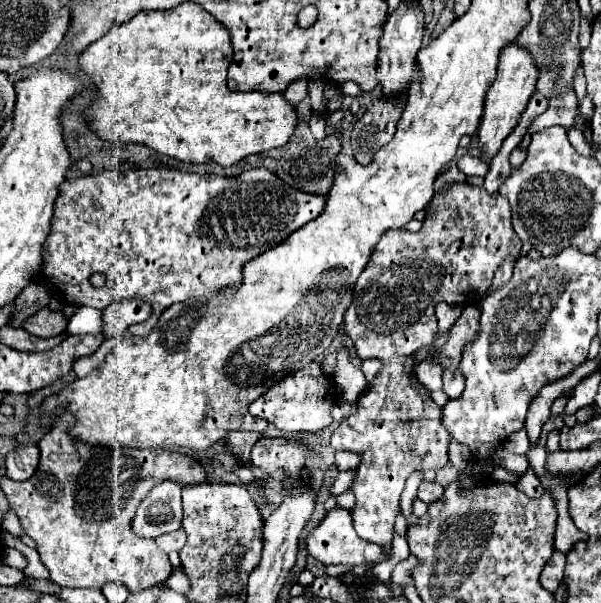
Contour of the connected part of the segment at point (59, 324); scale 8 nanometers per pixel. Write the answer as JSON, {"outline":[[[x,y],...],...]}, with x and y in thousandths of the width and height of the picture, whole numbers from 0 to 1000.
{"outline":[[[73,509],[73,512],[60,516],[53,526],[47,526],[37,536],[37,542],[60,559],[93,559],[110,549],[113,529],[106,526],[103,516],[87,516],[80,509]]]}

